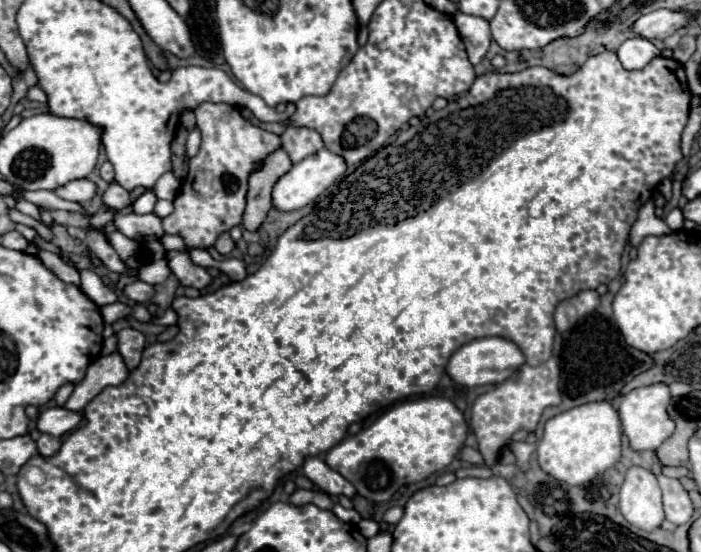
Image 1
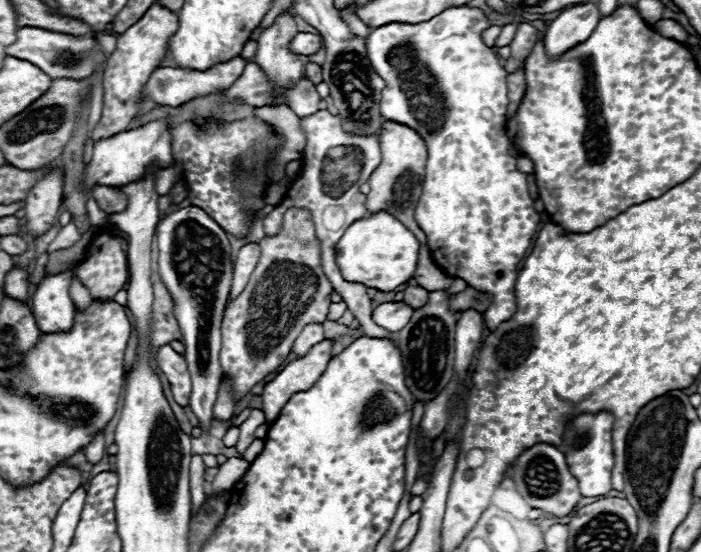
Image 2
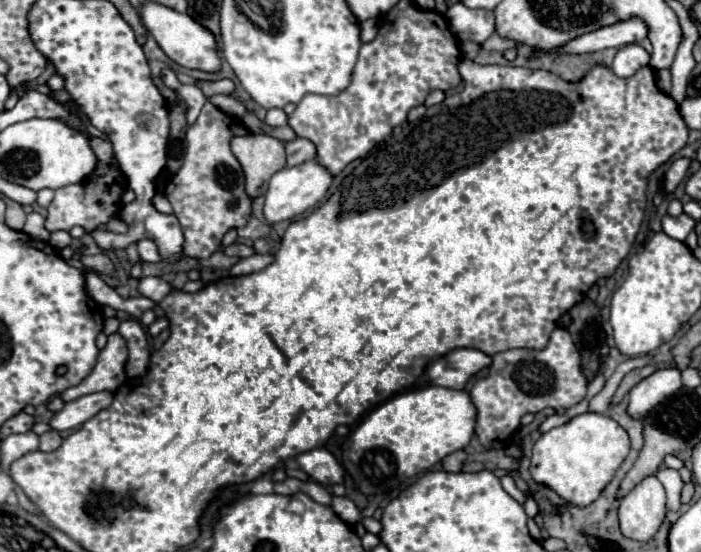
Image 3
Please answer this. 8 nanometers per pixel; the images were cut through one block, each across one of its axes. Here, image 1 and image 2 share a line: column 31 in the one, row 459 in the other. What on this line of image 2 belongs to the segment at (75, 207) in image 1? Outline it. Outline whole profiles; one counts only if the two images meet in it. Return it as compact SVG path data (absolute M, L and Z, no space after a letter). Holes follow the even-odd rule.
M192 456L190 460L190 496L192 496L192 512L196 512L206 500L204 494L204 462L202 456Z

